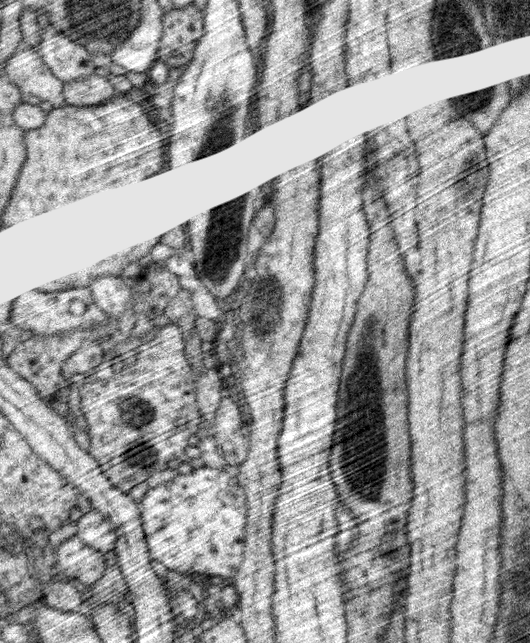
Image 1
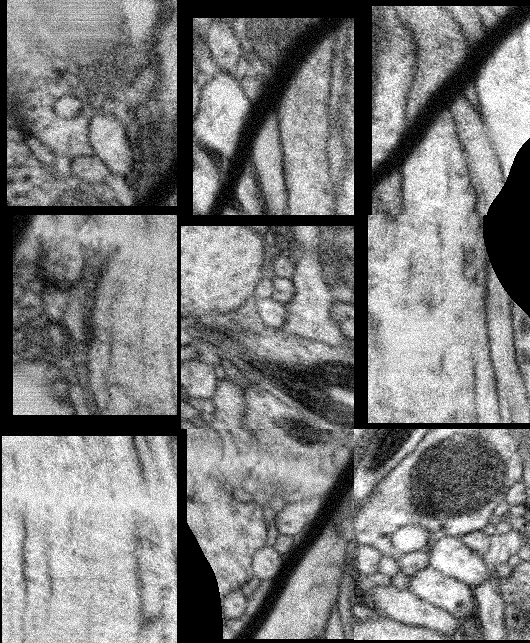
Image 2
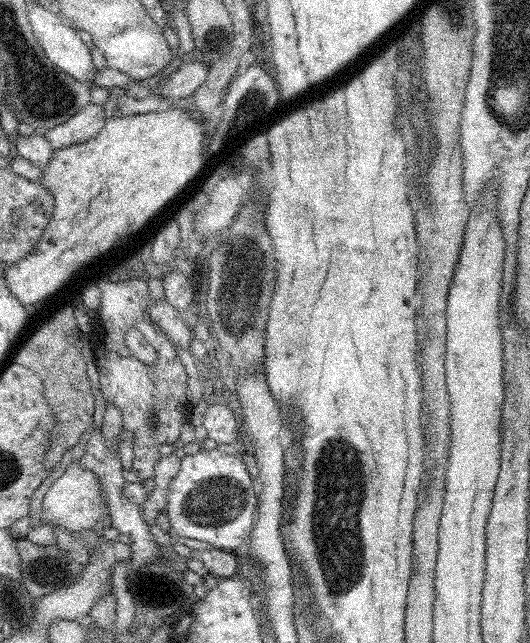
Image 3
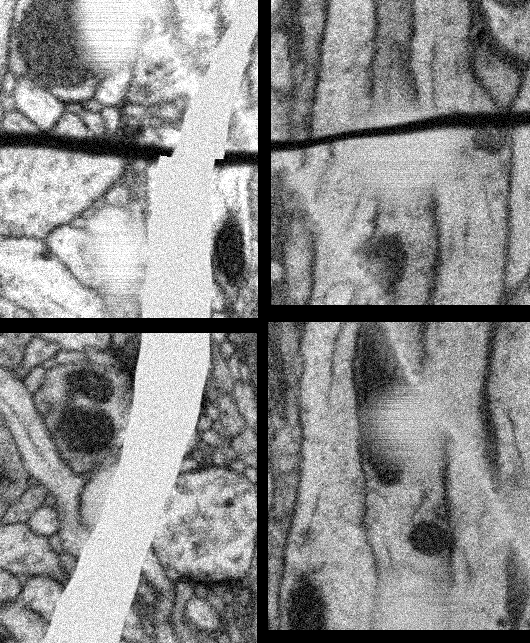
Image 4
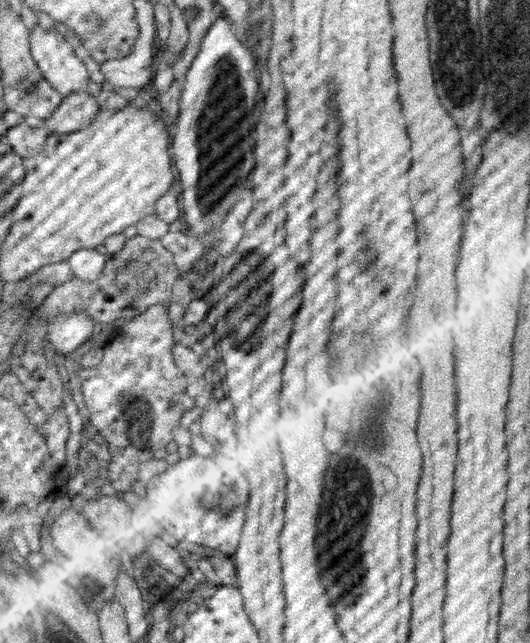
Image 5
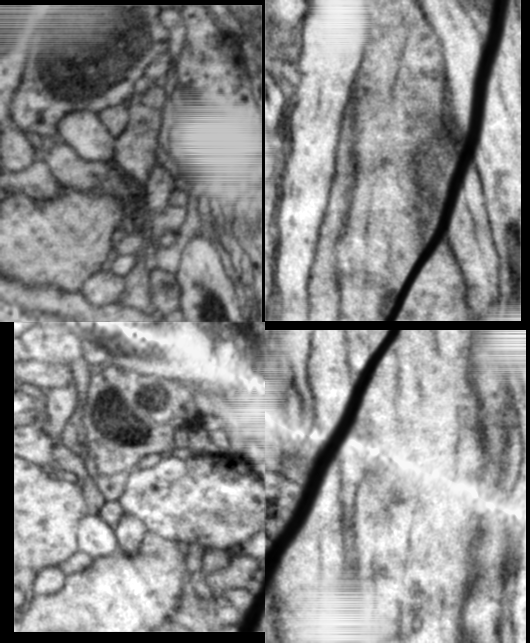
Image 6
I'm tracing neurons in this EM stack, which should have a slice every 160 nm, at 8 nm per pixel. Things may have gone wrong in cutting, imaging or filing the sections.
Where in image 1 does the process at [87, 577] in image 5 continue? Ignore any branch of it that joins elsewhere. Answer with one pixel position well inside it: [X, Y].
[111, 589]

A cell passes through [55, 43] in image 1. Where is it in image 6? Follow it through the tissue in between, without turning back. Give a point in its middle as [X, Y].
[79, 128]

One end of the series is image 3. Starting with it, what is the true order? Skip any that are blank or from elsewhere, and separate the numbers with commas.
3, 5, 1, 4, 6, 2

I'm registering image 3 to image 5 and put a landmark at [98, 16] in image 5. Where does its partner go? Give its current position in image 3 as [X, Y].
[119, 31]

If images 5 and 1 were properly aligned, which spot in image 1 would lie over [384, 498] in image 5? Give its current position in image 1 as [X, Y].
[384, 523]

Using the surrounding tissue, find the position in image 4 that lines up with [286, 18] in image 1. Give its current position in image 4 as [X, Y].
[306, 29]

